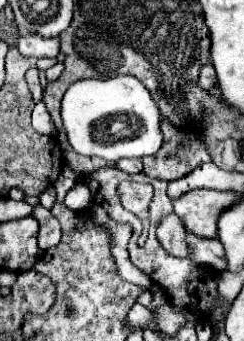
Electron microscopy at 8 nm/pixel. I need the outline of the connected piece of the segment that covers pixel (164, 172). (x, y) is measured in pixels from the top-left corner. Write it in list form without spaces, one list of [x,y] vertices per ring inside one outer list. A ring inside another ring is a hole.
[[[168,120],[160,124],[164,134],[164,144],[158,154],[142,158],[144,174],[148,178],[160,180],[178,180],[190,174],[204,162],[210,162],[210,154],[206,150],[206,142],[198,140],[198,128],[192,132],[182,132],[182,128],[174,128]]]

